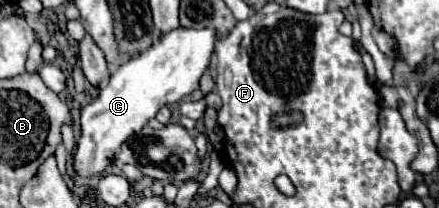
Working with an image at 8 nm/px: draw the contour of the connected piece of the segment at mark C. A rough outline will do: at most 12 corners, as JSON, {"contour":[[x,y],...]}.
{"contour":[[172,29],[82,109],[80,177],[102,175],[200,87],[214,29]]}

